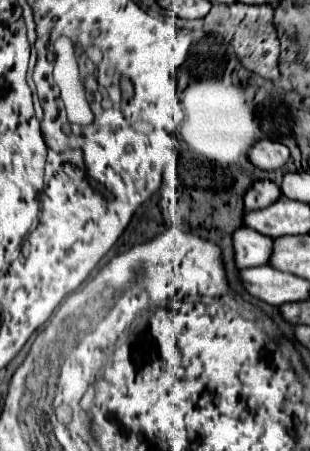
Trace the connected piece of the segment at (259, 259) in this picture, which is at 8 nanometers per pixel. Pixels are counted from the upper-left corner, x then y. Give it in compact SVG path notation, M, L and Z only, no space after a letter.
M247 226L235 232L233 246L235 246L235 262L241 270L253 266L267 266L273 254L273 240Z

